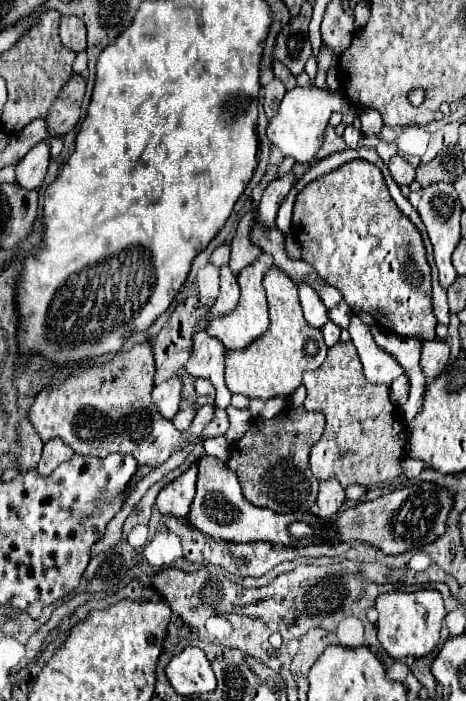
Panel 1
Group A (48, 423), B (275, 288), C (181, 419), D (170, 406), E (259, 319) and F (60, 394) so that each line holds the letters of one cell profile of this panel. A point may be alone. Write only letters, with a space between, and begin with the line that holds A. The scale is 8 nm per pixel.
A F
B
C
D
E

